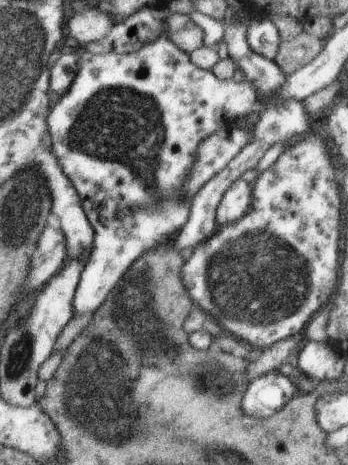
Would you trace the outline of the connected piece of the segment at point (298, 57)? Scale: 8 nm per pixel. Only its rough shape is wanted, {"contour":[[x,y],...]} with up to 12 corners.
{"contour":[[307,33],[282,40],[275,56],[288,76],[310,64],[326,41]]}

